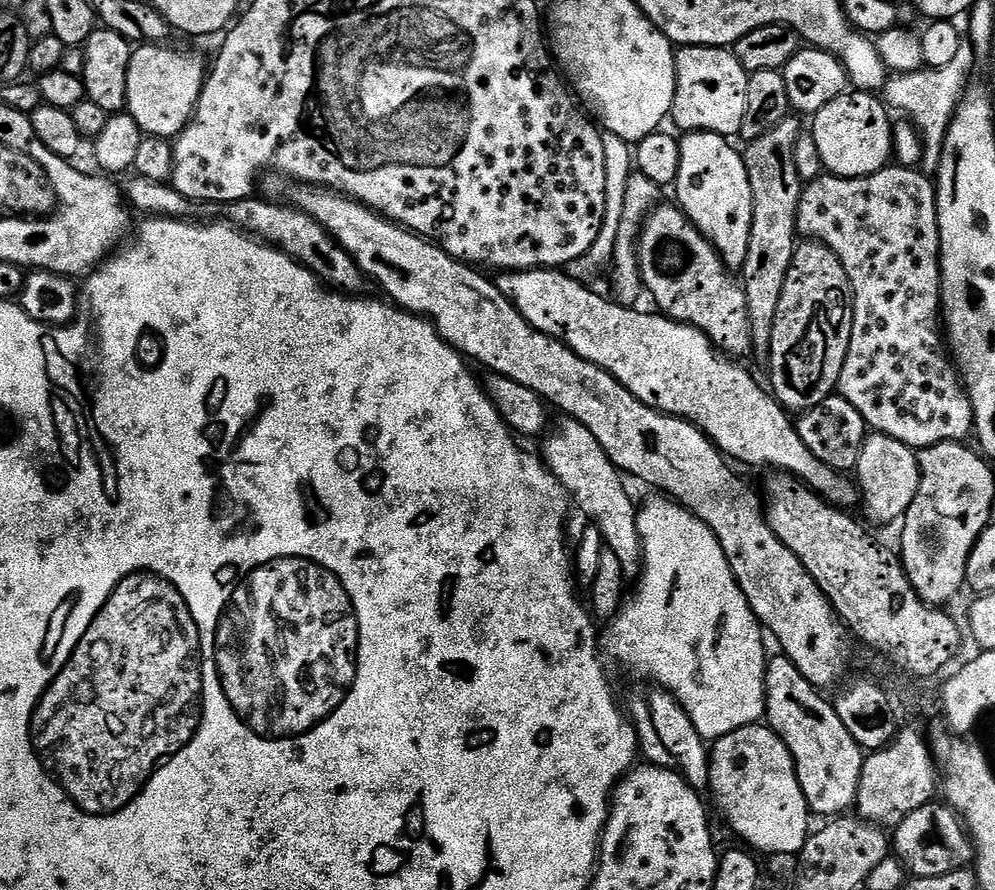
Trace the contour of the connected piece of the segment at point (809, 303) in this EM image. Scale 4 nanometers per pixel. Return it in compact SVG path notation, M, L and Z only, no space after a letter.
M809 239L796 245L796 253L792 259L790 270L786 274L786 286L782 286L782 299L778 301L778 314L774 318L772 331L772 384L770 391L789 413L808 412L818 406L825 398L837 391L842 366L846 362L846 354L850 350L850 334L852 333L852 287L846 278L846 270L826 245Z

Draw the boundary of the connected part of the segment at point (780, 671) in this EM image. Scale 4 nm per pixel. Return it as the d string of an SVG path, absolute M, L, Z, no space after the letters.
M783 654L773 655L768 661L766 678L764 679L764 714L767 727L774 729L778 738L786 742L786 746L792 755L792 761L796 767L796 777L802 786L802 794L806 798L809 809L824 818L836 818L847 808L851 809L856 803L858 782L862 778L862 766L864 765L865 751L850 738L846 726L842 726L842 718L838 718L836 705L828 700L821 689L815 688L810 681L790 662Z

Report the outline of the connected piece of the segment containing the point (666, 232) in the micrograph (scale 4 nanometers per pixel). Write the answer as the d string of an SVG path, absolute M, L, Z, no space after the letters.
M661 203L644 219L638 258L643 287L669 320L702 330L733 358L744 358L740 356L753 351L743 283L726 271L719 253L675 203Z

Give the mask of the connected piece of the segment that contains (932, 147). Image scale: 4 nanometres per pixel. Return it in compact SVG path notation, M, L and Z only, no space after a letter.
M961 43L954 62L941 68L923 67L918 72L897 72L889 75L884 82L882 96L893 109L905 112L907 119L916 127L920 141L924 143L923 167L935 170L940 165L940 151L944 145L946 134L950 130L950 122L956 113L960 99L969 87L968 75L972 72L972 63L978 57L972 50L971 43Z

